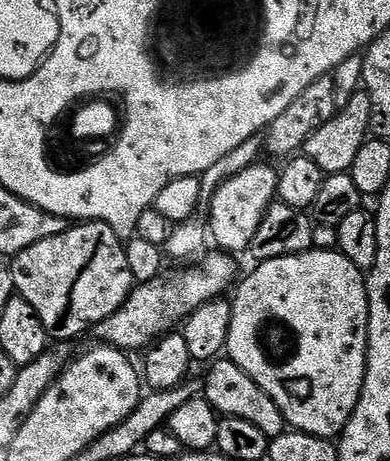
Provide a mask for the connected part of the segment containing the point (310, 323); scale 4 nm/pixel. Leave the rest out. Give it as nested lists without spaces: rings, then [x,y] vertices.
[[[312,249],[306,254],[259,262],[253,268],[255,270],[243,282],[241,279],[233,291],[232,324],[225,353],[229,361],[244,368],[244,372],[276,400],[286,417],[287,427],[303,430],[317,438],[337,439],[346,429],[366,379],[370,323],[367,275],[337,249]]]

